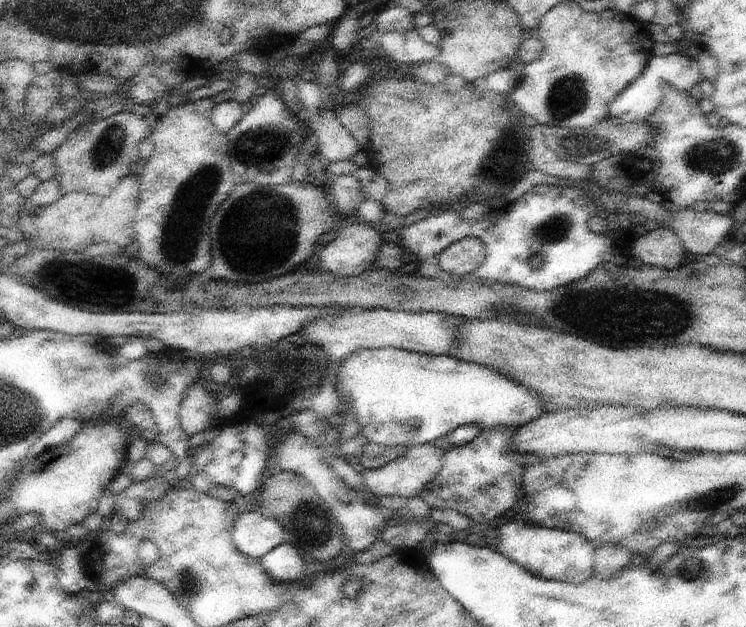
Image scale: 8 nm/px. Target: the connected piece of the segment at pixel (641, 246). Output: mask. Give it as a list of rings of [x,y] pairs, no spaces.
[[[654,226],[646,234],[634,240],[636,242],[632,244],[630,254],[634,258],[640,258],[644,265],[672,270],[690,258],[682,240],[672,232],[671,228]]]

